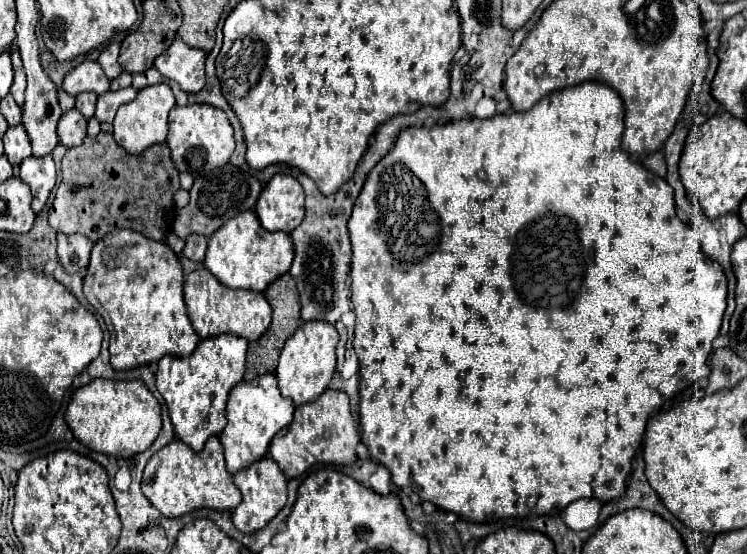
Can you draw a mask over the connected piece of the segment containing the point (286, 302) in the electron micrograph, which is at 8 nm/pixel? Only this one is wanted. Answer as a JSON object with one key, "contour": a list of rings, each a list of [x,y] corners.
{"contour":[[[289,273],[281,275],[279,279],[275,279],[265,291],[265,297],[269,299],[269,305],[273,309],[273,321],[269,325],[269,329],[265,331],[265,335],[257,341],[251,341],[249,343],[249,349],[247,349],[247,371],[245,371],[245,381],[251,381],[255,379],[257,375],[263,375],[263,373],[275,373],[275,367],[277,367],[277,359],[279,359],[279,351],[283,347],[283,343],[295,333],[295,329],[299,327],[301,323],[301,303],[299,303],[299,293],[297,293],[297,287],[295,287],[295,281]]]}

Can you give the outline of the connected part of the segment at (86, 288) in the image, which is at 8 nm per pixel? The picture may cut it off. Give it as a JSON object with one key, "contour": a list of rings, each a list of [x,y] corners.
{"contour":[[[133,229],[115,231],[105,239],[97,241],[91,251],[87,275],[83,279],[83,293],[87,301],[95,307],[95,311],[103,317],[111,333],[111,365],[117,371],[147,365],[151,361],[159,361],[165,355],[189,357],[199,343],[199,335],[193,331],[183,303],[181,261],[163,241],[155,241]]]}

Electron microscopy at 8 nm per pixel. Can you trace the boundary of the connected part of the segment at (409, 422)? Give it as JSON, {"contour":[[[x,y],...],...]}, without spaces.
{"contour":[[[587,81],[587,83],[575,85],[575,87],[553,91],[549,95],[545,95],[533,109],[523,111],[523,113],[513,111],[513,113],[495,115],[491,119],[471,117],[471,119],[451,121],[451,123],[433,125],[433,127],[409,127],[399,133],[395,147],[369,173],[361,195],[357,197],[357,203],[353,207],[353,215],[349,221],[351,245],[353,245],[351,301],[353,301],[353,311],[357,315],[353,347],[355,347],[355,355],[359,359],[359,375],[361,375],[361,385],[359,385],[359,391],[361,391],[359,415],[361,415],[361,433],[363,433],[361,441],[369,449],[371,459],[385,465],[391,471],[391,481],[397,487],[409,487],[421,501],[431,501],[435,507],[453,511],[459,517],[465,517],[473,523],[491,523],[491,521],[507,519],[507,517],[525,517],[525,515],[529,515],[531,509],[535,509],[539,515],[551,515],[555,509],[563,511],[569,503],[583,499],[583,497],[599,499],[603,503],[613,501],[613,499],[621,497],[625,491],[625,481],[631,473],[633,457],[635,457],[637,447],[641,445],[645,425],[647,425],[651,411],[661,407],[663,401],[667,401],[677,391],[681,391],[683,381],[687,377],[694,382],[709,377],[711,369],[707,365],[707,357],[711,353],[713,339],[719,335],[721,321],[723,321],[723,315],[727,309],[725,275],[723,275],[721,267],[717,263],[713,263],[711,259],[707,259],[705,253],[701,251],[697,231],[677,217],[671,185],[665,179],[649,173],[639,163],[633,163],[629,159],[629,155],[621,151],[623,115],[625,115],[625,107],[615,89],[611,89],[609,85],[599,83],[599,81]]]}

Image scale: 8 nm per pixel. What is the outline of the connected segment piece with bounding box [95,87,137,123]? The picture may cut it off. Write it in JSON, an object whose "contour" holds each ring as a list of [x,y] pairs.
{"contour":[[[127,87],[127,89],[121,89],[117,93],[113,91],[107,91],[105,95],[99,97],[97,101],[97,111],[95,111],[95,119],[99,123],[111,123],[115,119],[115,113],[121,105],[129,103],[133,97],[137,95],[137,91],[133,87]]]}

